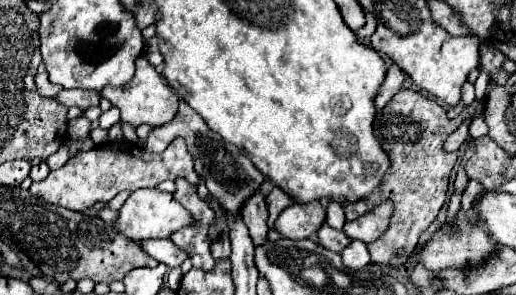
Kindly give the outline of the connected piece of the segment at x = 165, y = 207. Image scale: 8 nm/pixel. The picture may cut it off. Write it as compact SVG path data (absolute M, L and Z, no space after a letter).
M141 189L141 191L133 191L129 199L123 203L117 221L113 223L113 229L127 239L143 241L143 239L169 237L173 231L189 223L191 223L191 215L181 207L181 203L171 193L163 193L157 189Z

